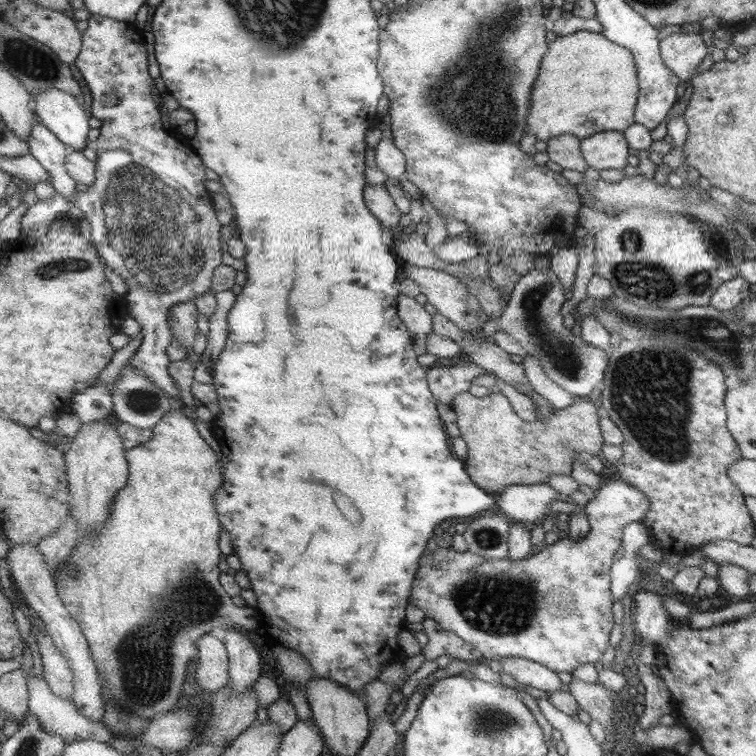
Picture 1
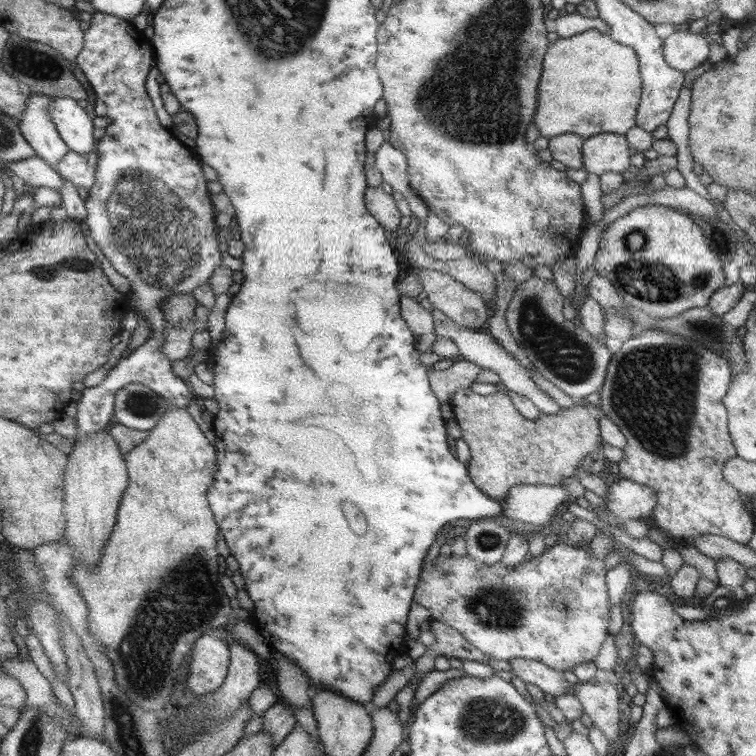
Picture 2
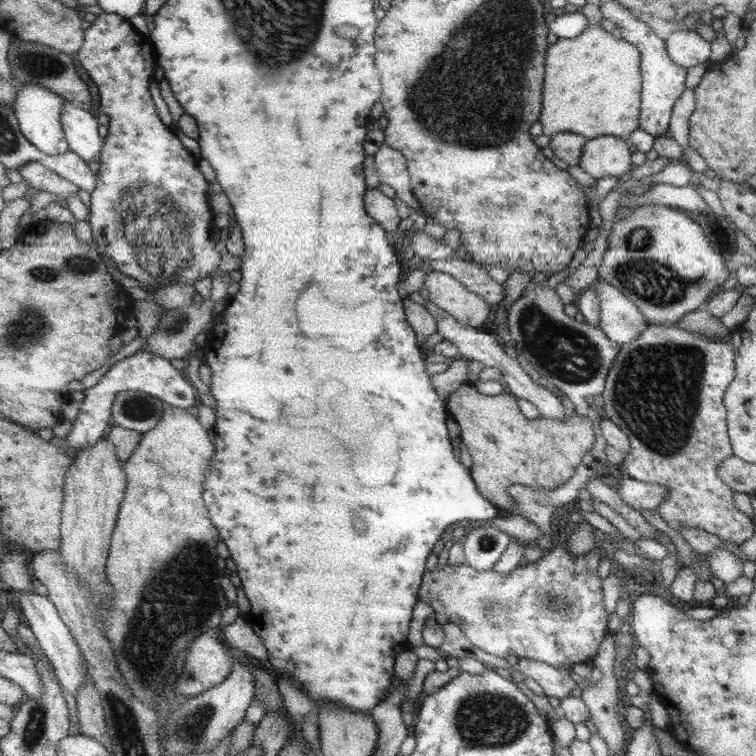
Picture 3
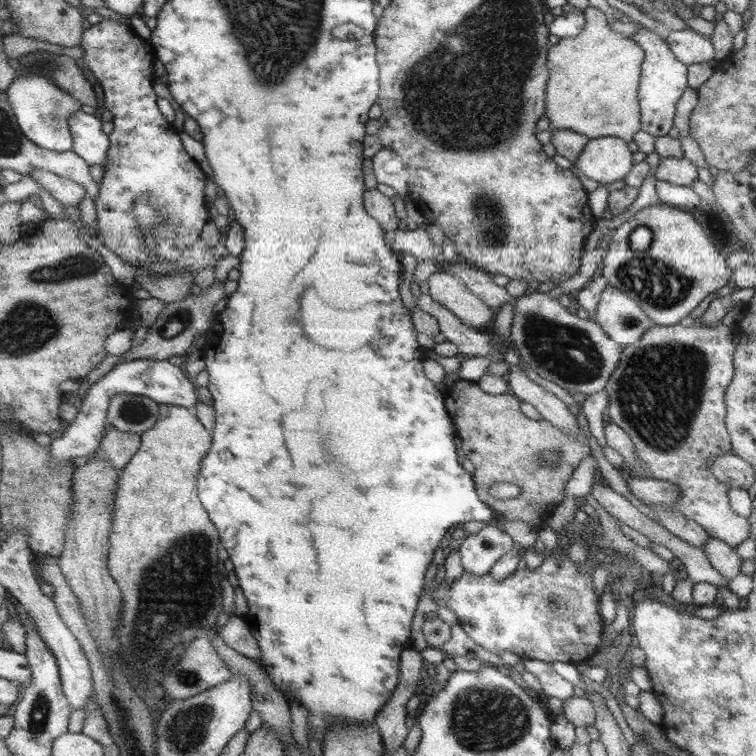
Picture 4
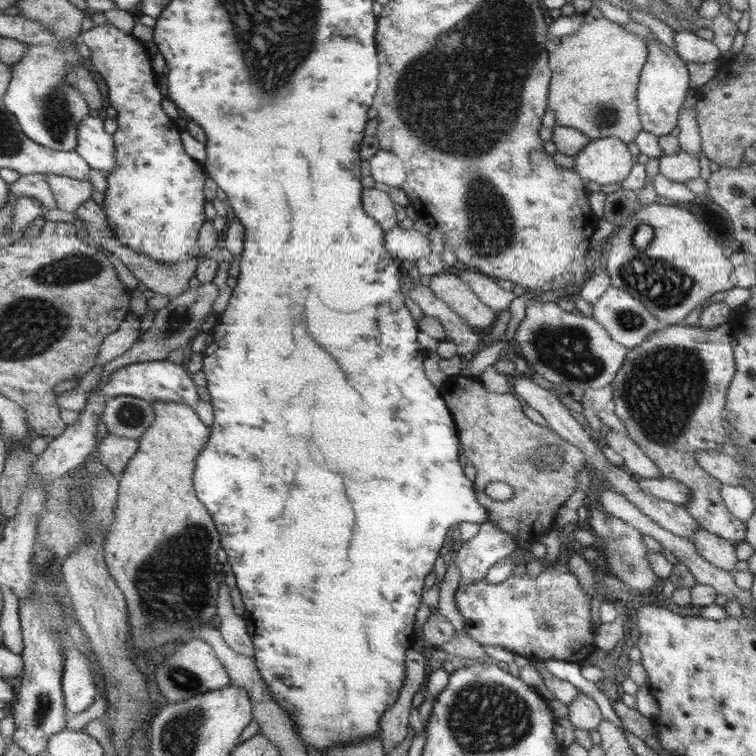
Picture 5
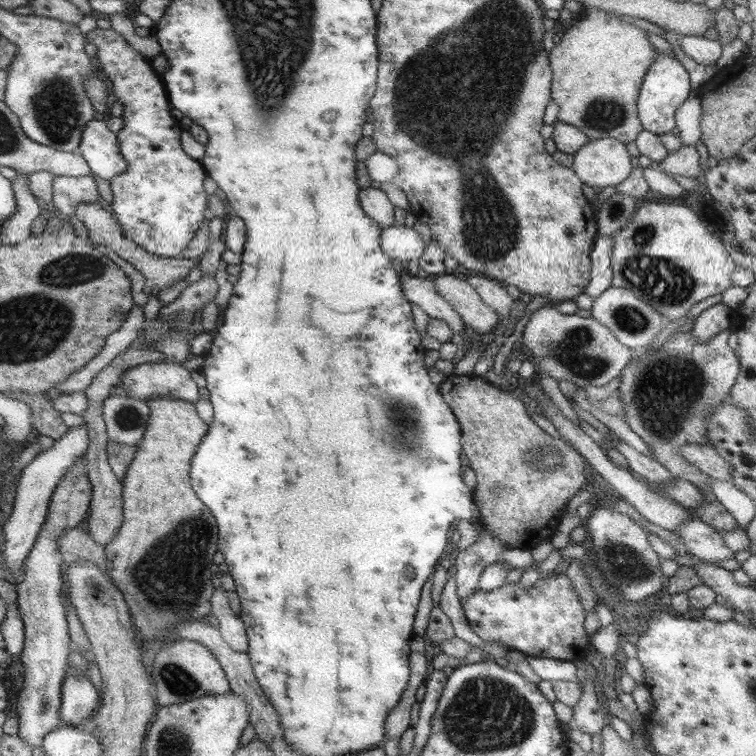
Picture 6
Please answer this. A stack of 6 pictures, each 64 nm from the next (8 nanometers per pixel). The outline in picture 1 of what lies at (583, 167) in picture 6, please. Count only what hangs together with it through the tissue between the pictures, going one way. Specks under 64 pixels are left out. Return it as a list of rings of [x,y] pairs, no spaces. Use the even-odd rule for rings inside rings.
[[[604,131],[582,139],[582,152],[596,170],[622,169],[628,162],[630,148],[620,131]]]

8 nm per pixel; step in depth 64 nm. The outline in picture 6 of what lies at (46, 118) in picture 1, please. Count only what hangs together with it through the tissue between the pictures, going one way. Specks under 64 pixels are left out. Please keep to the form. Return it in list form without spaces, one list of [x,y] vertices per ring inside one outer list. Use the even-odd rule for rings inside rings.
[[[92,119],[82,135],[80,152],[90,167],[91,174],[110,180],[126,168],[121,157],[116,133],[103,120]]]

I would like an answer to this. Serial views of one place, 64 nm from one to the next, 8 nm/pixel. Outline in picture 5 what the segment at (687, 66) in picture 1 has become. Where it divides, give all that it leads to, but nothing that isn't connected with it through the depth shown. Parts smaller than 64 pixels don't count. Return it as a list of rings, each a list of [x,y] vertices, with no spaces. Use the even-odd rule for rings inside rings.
[[[676,30],[673,40],[677,52],[685,62],[706,64],[720,58],[720,51],[713,41],[702,39],[692,31]]]

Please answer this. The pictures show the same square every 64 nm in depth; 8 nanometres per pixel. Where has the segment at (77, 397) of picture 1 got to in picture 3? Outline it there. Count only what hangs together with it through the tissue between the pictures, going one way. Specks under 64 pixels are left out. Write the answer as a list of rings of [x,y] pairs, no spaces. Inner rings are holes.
[[[102,11],[101,14],[96,15],[96,19],[91,26],[85,30],[84,42],[82,50],[79,52],[79,61],[82,68],[88,72],[88,76],[92,79],[92,82],[96,84],[100,94],[100,112],[110,117],[108,134],[103,138],[103,145],[99,152],[99,164],[100,172],[97,174],[96,186],[93,188],[90,197],[89,204],[89,225],[92,229],[93,240],[98,243],[98,246],[103,250],[106,250],[106,254],[110,256],[112,262],[114,262],[117,269],[125,276],[130,277],[138,282],[144,292],[148,293],[150,297],[150,291],[156,289],[156,287],[170,287],[180,284],[180,282],[186,282],[186,285],[194,286],[194,282],[198,282],[206,277],[212,275],[220,264],[220,254],[216,252],[215,242],[210,240],[210,230],[212,230],[212,212],[208,210],[208,196],[206,196],[206,190],[208,190],[208,182],[204,180],[202,172],[198,170],[198,160],[193,154],[190,154],[184,145],[158,118],[156,114],[156,108],[154,108],[154,102],[150,98],[150,92],[148,92],[148,84],[150,84],[150,76],[156,68],[156,61],[154,60],[154,50],[152,50],[151,40],[146,38],[146,35],[138,34],[124,18],[120,18],[117,14],[110,14]],[[138,350],[130,358],[120,360],[111,367],[94,387],[81,392],[79,396],[82,403],[80,415],[74,422],[71,433],[65,438],[66,444],[70,446],[73,453],[78,454],[81,450],[94,446],[98,439],[106,437],[107,427],[112,418],[113,399],[117,392],[138,389],[176,408],[189,409],[199,402],[197,389],[186,374],[178,372],[166,358],[156,356],[148,350]]]

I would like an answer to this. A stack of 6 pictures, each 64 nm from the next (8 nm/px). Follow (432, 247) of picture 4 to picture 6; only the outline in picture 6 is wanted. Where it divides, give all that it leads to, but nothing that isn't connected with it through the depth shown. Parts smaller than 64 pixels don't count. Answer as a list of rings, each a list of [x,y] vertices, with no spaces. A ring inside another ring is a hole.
[[[394,224],[383,229],[381,247],[395,261],[402,265],[414,258],[420,258],[426,250],[424,238],[413,228],[404,224]]]

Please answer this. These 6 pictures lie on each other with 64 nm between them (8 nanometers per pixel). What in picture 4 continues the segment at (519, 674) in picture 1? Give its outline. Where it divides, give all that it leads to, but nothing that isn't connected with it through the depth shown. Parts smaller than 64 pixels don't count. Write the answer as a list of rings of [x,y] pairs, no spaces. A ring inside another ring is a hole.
[[[522,659],[522,664],[526,671],[531,672],[538,678],[543,692],[547,698],[559,698],[562,701],[573,696],[573,684],[562,678],[560,674],[554,670],[552,664],[536,660],[536,659]]]

